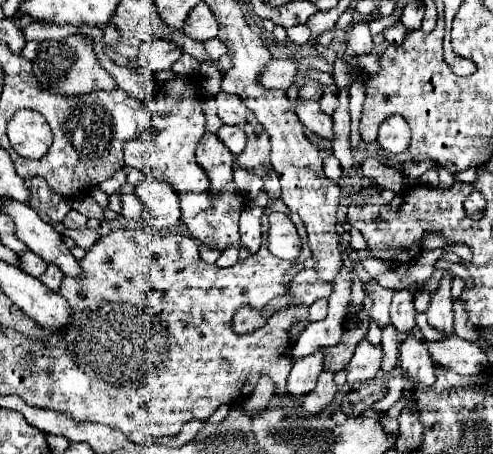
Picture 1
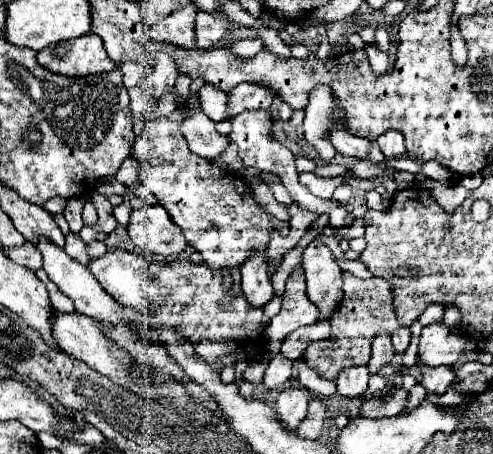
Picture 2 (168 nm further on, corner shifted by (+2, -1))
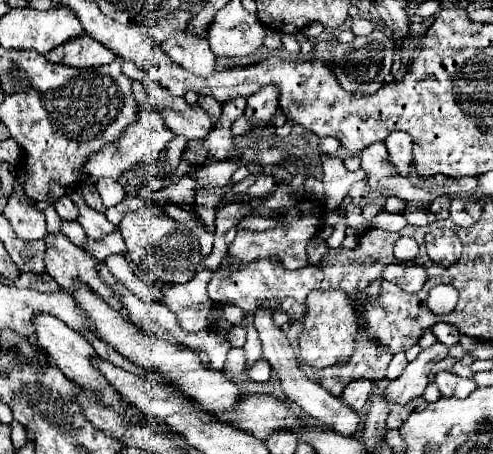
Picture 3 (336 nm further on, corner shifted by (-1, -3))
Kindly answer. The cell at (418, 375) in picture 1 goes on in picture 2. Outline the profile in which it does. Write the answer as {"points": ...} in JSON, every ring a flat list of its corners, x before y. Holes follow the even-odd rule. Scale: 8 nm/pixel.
{"points":[[416,362,416,366,422,372,420,384,434,394,444,394,450,384,454,384,454,372,450,366,426,366,422,362]]}

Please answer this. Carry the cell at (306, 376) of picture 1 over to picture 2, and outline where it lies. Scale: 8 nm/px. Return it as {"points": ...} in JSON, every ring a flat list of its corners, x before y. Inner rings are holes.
{"points":[[292,386,278,394,276,412,288,430,296,430,300,420,306,416,310,390,304,386]]}

